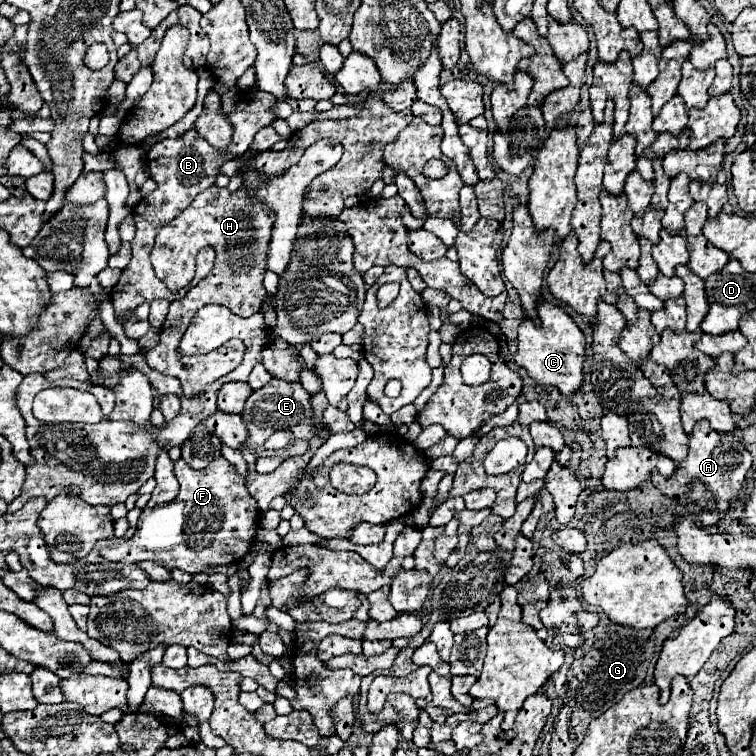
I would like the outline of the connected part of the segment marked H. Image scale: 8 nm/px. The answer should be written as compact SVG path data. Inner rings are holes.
M211 185L209 189L201 191L187 209L183 209L173 221L171 229L167 233L183 233L183 237L175 237L175 241L199 241L203 245L215 247L215 267L213 271L197 285L193 287L183 299L173 301L169 307L169 315L161 327L161 341L157 347L139 353L145 357L147 365L151 369L177 377L183 385L183 393L189 397L191 393L203 389L205 385L211 385L219 377L231 373L237 369L243 361L243 357L189 357L179 353L179 343L183 333L187 331L187 325L191 323L193 315L209 305L223 305L229 307L231 313L239 317L251 317L257 313L267 297L267 291L263 287L263 273L267 271L267 247L271 241L271 229L275 223L275 213L267 209L263 203L255 199L247 187L239 187L235 193L231 193L227 187ZM175 225L183 225L183 229L175 229Z

